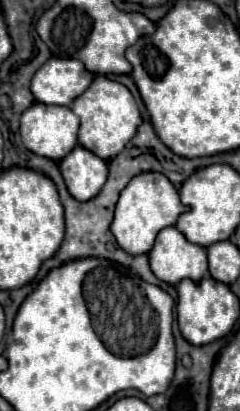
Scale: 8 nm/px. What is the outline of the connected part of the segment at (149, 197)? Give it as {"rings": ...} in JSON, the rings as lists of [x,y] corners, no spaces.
{"rings":[[[144,172],[144,174],[138,174],[136,178],[132,178],[132,182],[122,190],[110,230],[112,230],[118,246],[124,252],[128,252],[132,256],[148,254],[154,246],[158,232],[162,228],[174,226],[182,212],[184,212],[184,206],[180,202],[176,188],[172,186],[172,182],[168,182],[168,178],[164,178],[164,174]]]}

